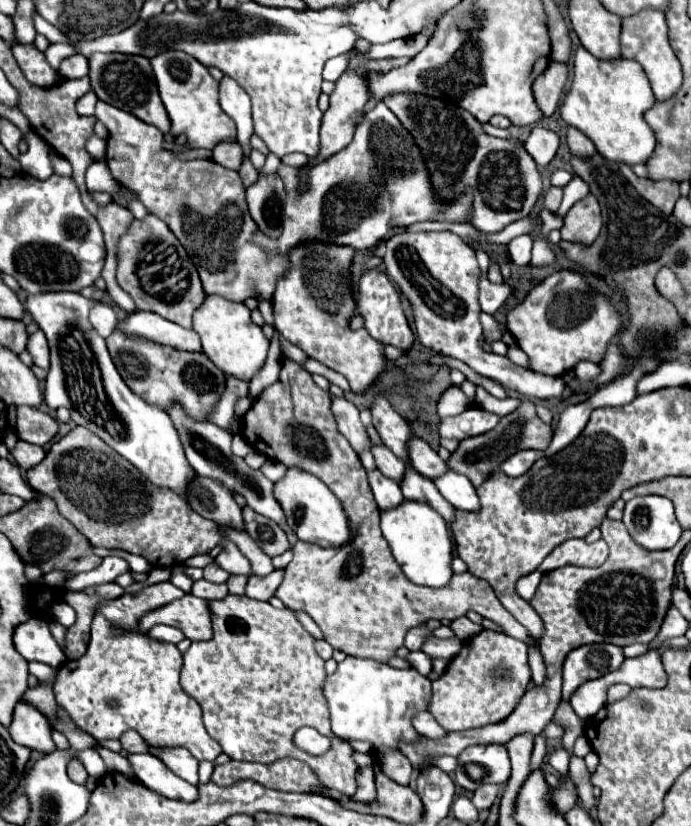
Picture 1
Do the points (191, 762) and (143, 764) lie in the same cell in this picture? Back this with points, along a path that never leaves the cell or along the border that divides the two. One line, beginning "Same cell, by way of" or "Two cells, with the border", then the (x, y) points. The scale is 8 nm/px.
Two cells, with the border (150, 752), (163, 761), (175, 775), (193, 785), (198, 785)

